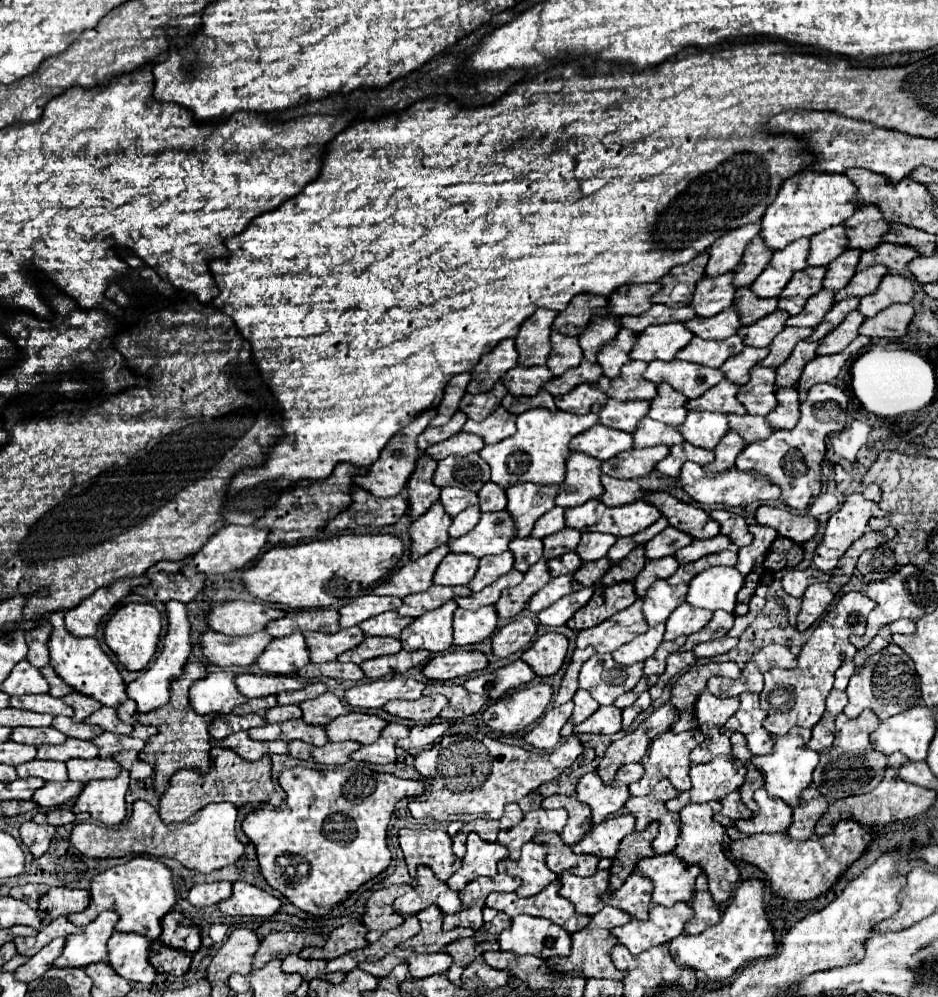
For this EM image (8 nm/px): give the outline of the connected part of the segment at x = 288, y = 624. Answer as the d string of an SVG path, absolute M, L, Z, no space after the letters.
M306 609L306 611L290 611L282 619L270 621L264 631L272 637L284 637L294 631L320 631L320 633L336 633L338 627L338 611L334 609Z

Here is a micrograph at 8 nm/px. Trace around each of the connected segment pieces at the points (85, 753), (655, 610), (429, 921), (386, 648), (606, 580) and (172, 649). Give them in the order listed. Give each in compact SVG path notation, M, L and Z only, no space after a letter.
M66 739L62 745L50 747L40 745L36 759L52 759L52 761L68 761L68 759L94 759L98 755L96 747L90 741Z
M654 581L652 587L646 591L646 595L642 597L644 607L644 619L650 627L658 625L658 623L666 623L668 615L684 603L686 597L686 589L688 583L680 583L680 585L670 585L666 581Z
M434 905L424 909L424 913L420 913L418 919L422 925L420 933L416 937L404 941L404 945L400 945L400 949L412 949L416 953L436 953L456 939L474 935L474 931L466 929L466 927L454 927L450 931L444 931L442 929L444 913Z
M366 637L358 647L342 653L338 657L338 661L352 661L356 665L360 665L366 659L374 659L380 655L392 655L396 651L400 651L400 641L392 639L392 637Z
M642 545L636 547L626 559L622 559L620 563L612 565L610 571L602 577L602 585L610 587L614 583L622 583L622 581L634 581L634 577L642 571L642 567L646 565L646 557L644 557L644 549Z
M168 601L166 603L166 617L168 617L168 631L166 631L166 637L164 637L164 649L160 651L158 659L154 661L154 665L150 669L146 669L136 681L132 681L128 687L126 687L126 695L136 701L138 705L138 711L140 713L148 713L152 709L158 709L162 705L168 703L168 689L170 689L170 683L180 677L184 665L186 665L186 659L190 655L190 621L188 621L188 615L186 615L186 605L180 603L180 601Z

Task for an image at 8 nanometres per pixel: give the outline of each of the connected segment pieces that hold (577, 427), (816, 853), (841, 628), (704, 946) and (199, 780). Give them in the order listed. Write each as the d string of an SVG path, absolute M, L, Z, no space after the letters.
M532 409L516 417L516 433L500 443L486 445L480 451L480 457L492 469L492 481L502 489L508 489L516 483L536 483L536 485L560 485L566 473L566 457L570 455L568 443L574 435L590 429L598 423L594 413L574 415L566 411L548 411Z
M840 821L834 833L814 837L808 841L792 839L788 833L778 835L752 835L730 845L730 853L736 859L756 865L770 879L770 889L790 901L812 901L834 887L834 883L846 873L846 869L862 857L870 847L872 833L856 821Z
M856 591L844 593L840 601L828 609L828 613L818 621L812 637L802 647L798 655L798 667L794 669L780 669L774 667L772 671L764 673L764 689L760 693L760 705L768 713L764 719L764 729L770 735L786 735L792 727L808 727L812 729L824 715L826 697L834 685L836 669L852 661L856 649L850 643L850 635L862 635L866 629L866 617L876 607L876 603Z
M760 879L744 881L732 903L722 915L722 921L714 927L708 927L702 935L678 935L670 941L672 959L678 965L690 967L694 971L702 971L712 981L724 981L736 973L736 969L744 967L750 961L770 957L776 951L774 931L764 911L764 883Z
M212 747L210 759L212 759L210 771L204 775L194 773L192 769L182 769L174 773L174 777L170 779L168 791L160 797L160 807L158 807L160 817L166 825L174 821L186 821L188 817L192 817L196 811L206 807L208 803L228 801L236 807L242 807L246 803L270 803L274 807L282 805L282 799L278 797L272 785L270 755L264 755L258 761L244 761L242 757L232 753L232 749Z

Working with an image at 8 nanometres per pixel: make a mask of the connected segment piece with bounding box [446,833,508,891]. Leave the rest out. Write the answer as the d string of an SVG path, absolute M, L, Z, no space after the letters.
M476 833L468 835L466 843L466 857L462 859L460 871L456 871L446 883L454 891L462 891L466 883L474 881L476 877L494 877L496 865L500 859L508 857L508 849L500 843L486 843Z

